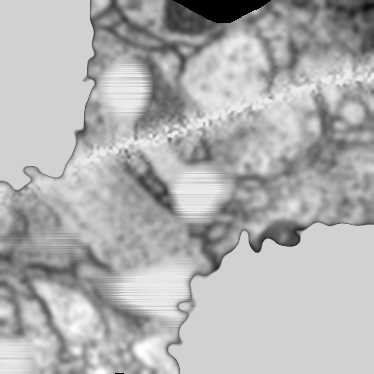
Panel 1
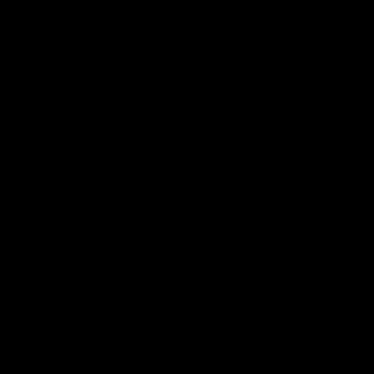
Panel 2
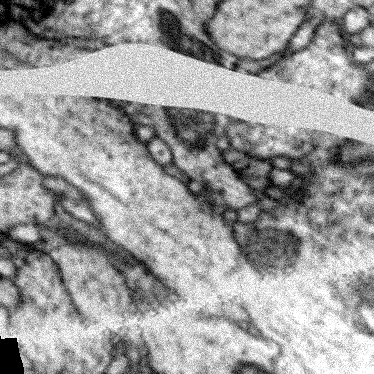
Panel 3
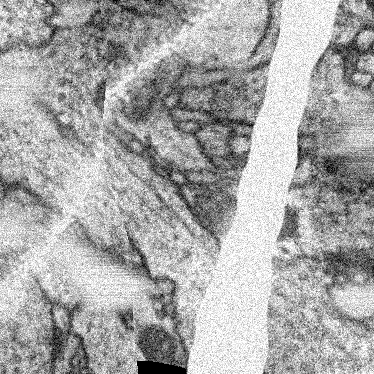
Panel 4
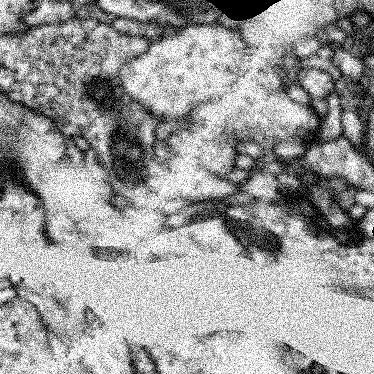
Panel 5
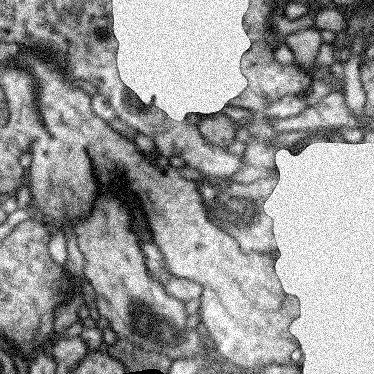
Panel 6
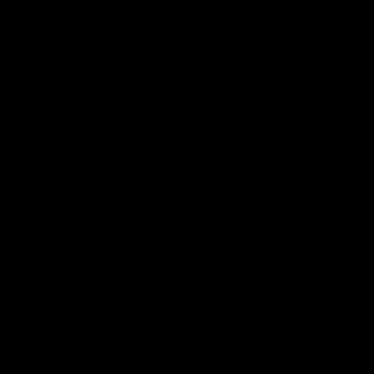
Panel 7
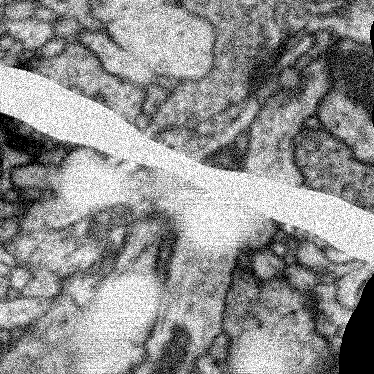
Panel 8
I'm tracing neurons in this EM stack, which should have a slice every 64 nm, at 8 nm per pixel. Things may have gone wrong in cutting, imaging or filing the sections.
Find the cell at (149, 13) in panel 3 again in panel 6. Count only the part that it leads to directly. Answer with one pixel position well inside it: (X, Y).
(69, 12)

